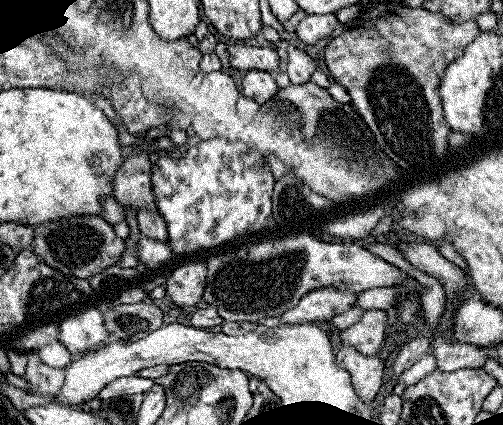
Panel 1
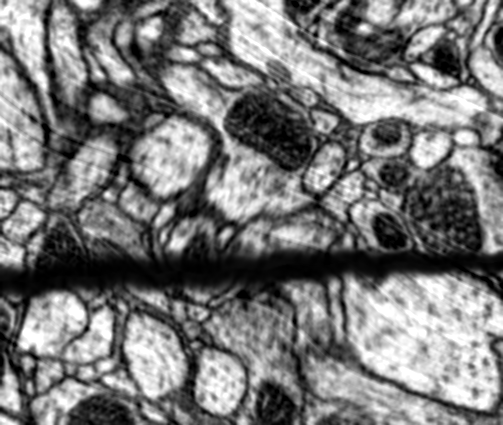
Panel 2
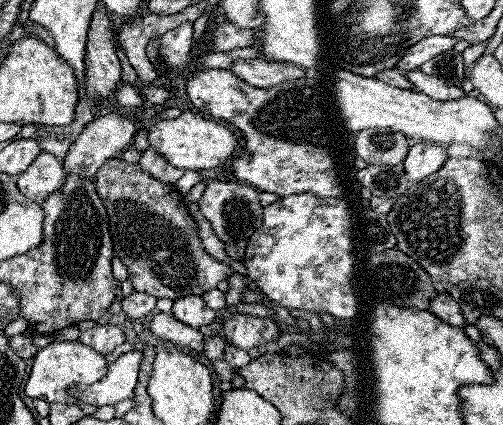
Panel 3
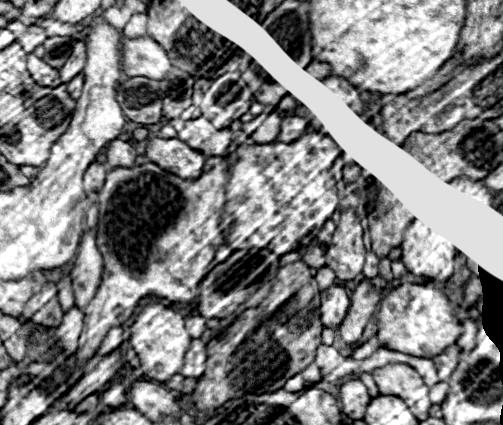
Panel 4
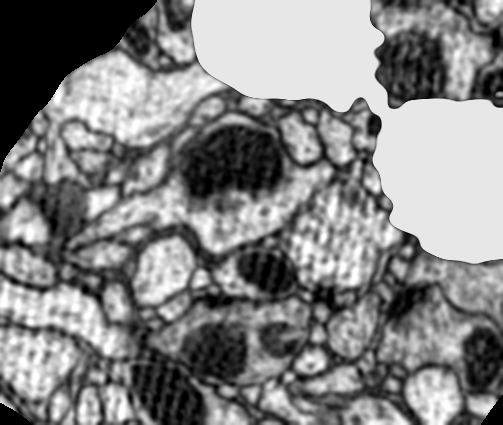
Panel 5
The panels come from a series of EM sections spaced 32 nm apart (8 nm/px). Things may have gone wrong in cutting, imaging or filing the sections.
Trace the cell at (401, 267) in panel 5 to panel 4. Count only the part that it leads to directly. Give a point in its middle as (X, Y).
(350, 173)

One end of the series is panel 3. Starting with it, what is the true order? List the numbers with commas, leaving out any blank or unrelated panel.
3, 2, 1, 4, 5

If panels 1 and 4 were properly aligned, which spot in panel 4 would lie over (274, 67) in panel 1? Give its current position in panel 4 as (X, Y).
(340, 334)

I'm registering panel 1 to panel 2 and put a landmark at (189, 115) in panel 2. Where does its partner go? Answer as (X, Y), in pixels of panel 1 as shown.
(349, 242)

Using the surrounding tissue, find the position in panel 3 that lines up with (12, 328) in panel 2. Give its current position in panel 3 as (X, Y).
(23, 376)

